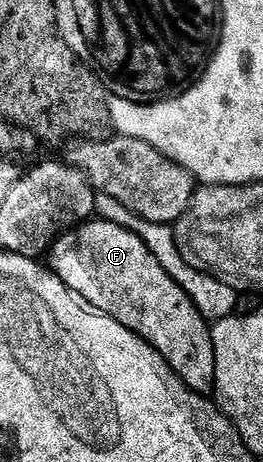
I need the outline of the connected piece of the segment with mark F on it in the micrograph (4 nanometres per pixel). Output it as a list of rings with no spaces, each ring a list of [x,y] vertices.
[[[100,218],[80,223],[52,243],[49,266],[73,293],[81,293],[102,315],[113,317],[161,353],[189,390],[206,396],[214,392],[215,350],[208,320],[132,231]]]

